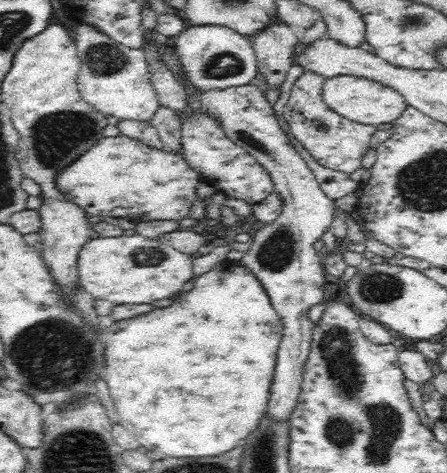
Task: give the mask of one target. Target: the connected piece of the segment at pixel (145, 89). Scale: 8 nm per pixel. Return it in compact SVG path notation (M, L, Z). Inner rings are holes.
M78 24L75 47L82 62L80 76L77 76L79 96L96 110L110 114L122 120L150 121L156 108L159 96L151 83L148 74L148 63L142 49L130 49L114 42L110 37L88 27Z

